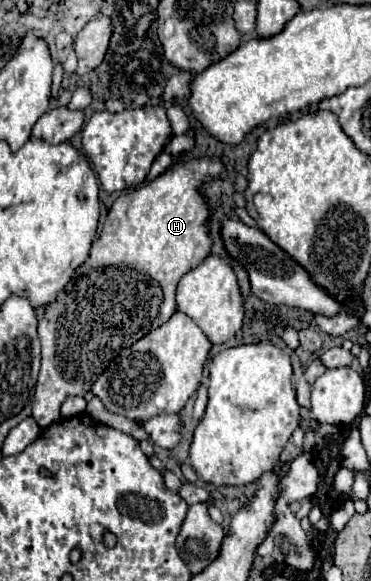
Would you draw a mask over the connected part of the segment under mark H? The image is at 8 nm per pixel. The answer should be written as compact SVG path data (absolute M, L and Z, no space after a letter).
M188 160L184 164L176 164L172 170L166 170L164 174L160 174L158 178L154 178L152 182L148 182L146 186L142 188L136 188L128 194L122 194L120 198L114 200L110 212L108 212L108 218L104 222L104 228L100 232L100 238L94 240L92 244L92 250L90 250L90 258L74 272L72 280L68 282L68 286L64 288L64 292L58 294L56 302L52 302L48 308L44 308L44 314L42 314L42 320L38 322L38 338L40 338L40 344L42 344L42 366L40 366L40 376L38 376L38 386L36 386L36 394L34 394L34 404L32 404L32 416L34 420L38 422L40 428L48 428L50 424L58 422L60 420L60 406L64 404L64 400L68 396L84 396L86 392L90 392L92 384L96 382L96 378L104 372L104 368L110 364L110 360L124 348L136 344L142 336L146 336L150 330L156 330L160 328L164 322L170 320L170 316L174 314L174 292L176 292L176 284L178 280L190 272L192 268L196 268L208 254L210 254L210 236L206 232L206 226L204 222L208 220L210 216L210 210L208 210L208 204L206 200L202 198L200 194L200 184L212 176L222 176L226 172L224 164L220 160Z

